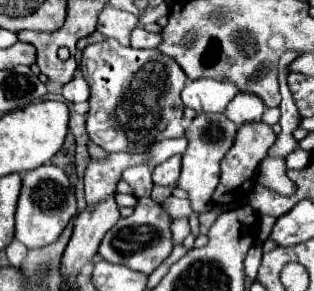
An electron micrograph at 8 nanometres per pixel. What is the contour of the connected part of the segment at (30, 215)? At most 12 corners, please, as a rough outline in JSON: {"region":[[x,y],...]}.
{"region":[[58,165],[22,173],[16,239],[54,243],[76,193]]}

